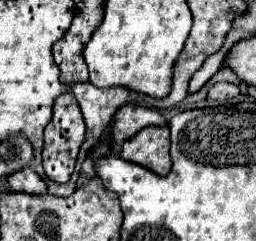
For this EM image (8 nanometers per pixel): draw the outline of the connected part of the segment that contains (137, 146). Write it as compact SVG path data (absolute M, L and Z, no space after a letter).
M146 127L122 145L122 159L166 177L172 167L168 127Z

